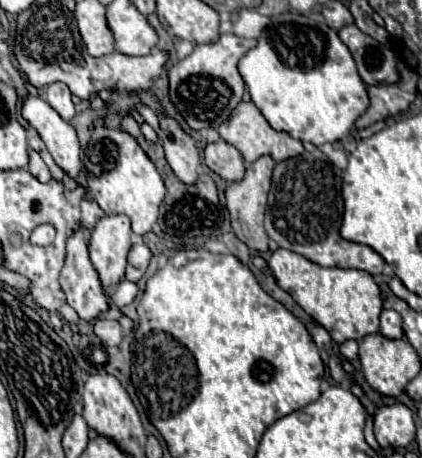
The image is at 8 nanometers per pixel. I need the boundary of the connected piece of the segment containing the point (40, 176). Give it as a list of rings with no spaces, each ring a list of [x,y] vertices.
[[[30,149],[28,151],[28,155],[30,155],[30,165],[28,165],[28,171],[40,181],[40,183],[46,183],[46,181],[50,181],[52,177],[50,177],[50,171],[48,171],[48,167],[46,167],[46,163],[42,161],[42,157],[34,151],[34,149]]]

